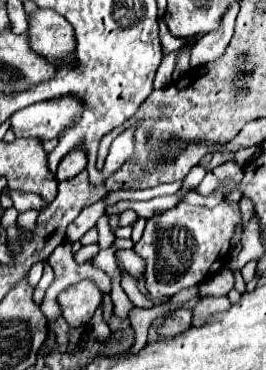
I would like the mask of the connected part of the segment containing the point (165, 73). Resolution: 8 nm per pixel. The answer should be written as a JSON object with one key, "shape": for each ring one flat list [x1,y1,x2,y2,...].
{"shape":[[179,50,170,52,163,56,161,64,157,69,153,87,154,89,161,89,168,86,172,81,172,73,177,58,179,58]]}

